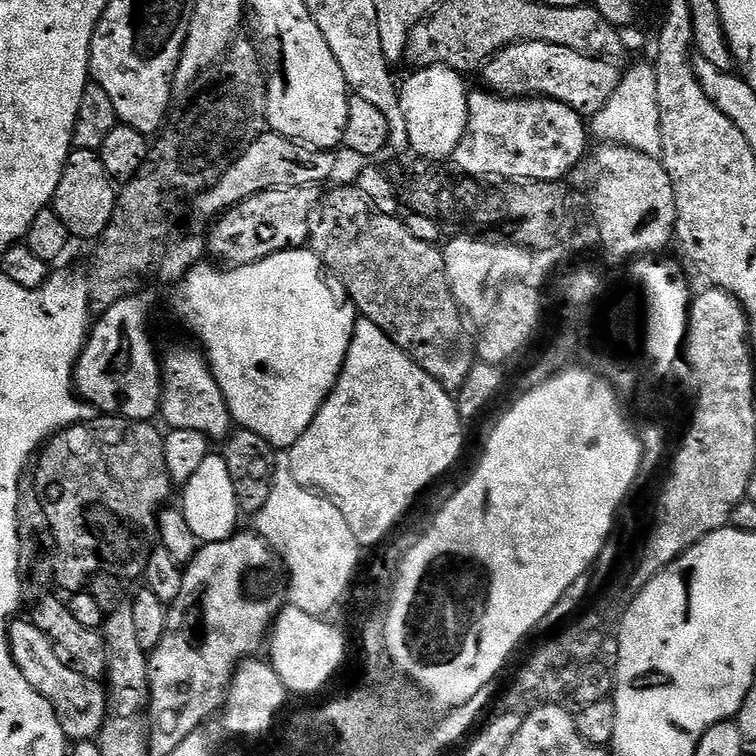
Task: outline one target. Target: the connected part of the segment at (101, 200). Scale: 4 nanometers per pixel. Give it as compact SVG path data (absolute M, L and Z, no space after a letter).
M76 148L66 158L66 166L62 170L62 178L58 182L58 190L54 194L50 207L62 218L69 237L80 240L99 241L106 226L110 226L110 218L114 214L117 185L112 185L114 176L107 172L99 151L91 152Z

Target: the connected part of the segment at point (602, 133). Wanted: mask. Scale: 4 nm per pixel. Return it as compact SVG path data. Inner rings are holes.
M638 64L621 77L619 86L610 98L610 102L597 112L590 122L590 132L601 143L619 144L630 147L653 157L661 157L660 107L657 105L657 76L656 69L651 64Z

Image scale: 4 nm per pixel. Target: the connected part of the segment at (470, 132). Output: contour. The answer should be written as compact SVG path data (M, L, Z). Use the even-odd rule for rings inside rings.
M479 90L480 92L469 91L468 95L468 125L465 133L462 134L461 141L458 142L457 148L450 155L451 163L455 171L463 172L466 176L475 176L477 178L499 178L500 180L554 180L563 181L563 177L583 158L586 152L588 140L588 126L585 119L579 112L572 107L566 106L565 103L557 100L550 100L546 96L530 96L527 98L509 98L498 96L491 90Z

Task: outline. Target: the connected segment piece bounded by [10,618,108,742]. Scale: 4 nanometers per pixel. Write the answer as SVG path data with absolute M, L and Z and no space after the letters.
M13 619L10 625L10 643L12 645L12 657L22 670L22 678L54 706L58 714L58 722L62 730L72 742L92 742L100 735L100 728L104 724L104 718L108 714L108 698L105 689L97 681L83 676L75 667L58 651L55 644L38 630L31 619Z

